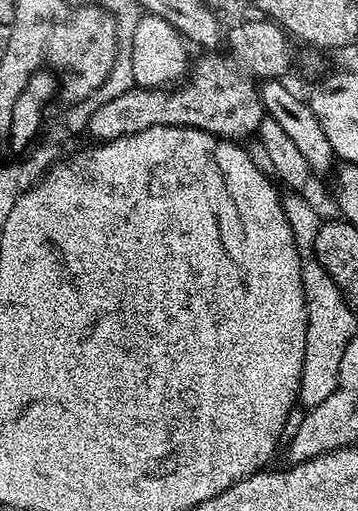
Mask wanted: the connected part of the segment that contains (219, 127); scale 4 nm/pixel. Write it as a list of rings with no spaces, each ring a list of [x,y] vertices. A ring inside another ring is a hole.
[[[225,56],[195,60],[192,72],[177,87],[135,87],[116,99],[101,102],[99,109],[89,114],[88,133],[95,137],[95,142],[101,143],[157,125],[187,125],[214,133],[225,141],[242,143],[253,138],[264,116],[259,86],[233,56]]]

